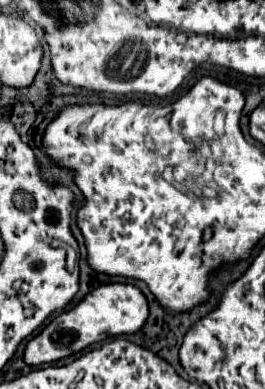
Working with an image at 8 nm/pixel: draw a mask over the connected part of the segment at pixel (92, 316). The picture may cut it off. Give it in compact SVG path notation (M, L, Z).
M126 283L100 285L94 291L90 291L76 307L56 315L36 337L28 341L24 349L24 363L32 367L54 363L58 359L76 355L98 341L108 339L108 335L116 337L136 333L146 323L146 317L148 317L148 301L138 287Z

